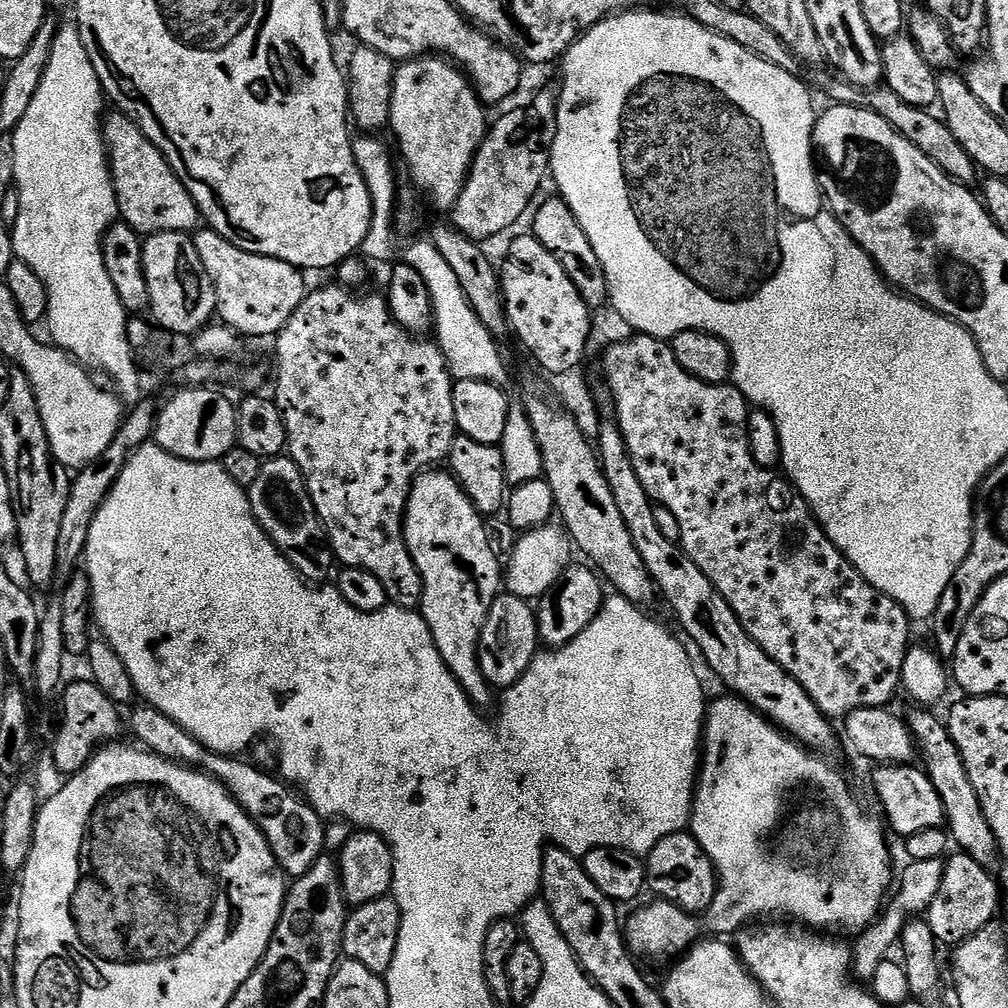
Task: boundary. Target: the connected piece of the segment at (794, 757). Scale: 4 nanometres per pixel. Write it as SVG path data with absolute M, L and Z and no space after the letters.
M724 694L721 700L716 700L707 705L706 708L706 719L704 721L704 727L702 729L702 763L698 769L698 783L696 785L696 795L692 802L692 818L690 821L690 832L696 837L696 840L701 844L702 850L705 854L712 859L713 866L716 868L716 875L719 877L719 888L716 892L716 900L712 905L709 906L706 911L706 918L708 918L708 924L716 932L733 932L733 934L739 933L741 929L745 926L751 925L752 920L760 911L765 908L768 912L781 912L784 916L793 916L796 920L801 920L804 924L809 924L809 929L812 930L824 930L820 928L841 928L844 932L852 932L851 934L863 933L865 929L871 927L875 923L882 912L882 905L885 903L886 897L889 895L888 887L893 887L894 876L892 880L892 856L888 853L888 840L884 837L884 832L886 833L885 825L882 823L881 817L879 815L871 816L866 809L860 805L860 800L856 796L852 796L852 788L848 785L848 780L840 772L835 772L830 765L827 764L827 759L821 758L817 753L807 749L802 744L797 744L791 736L784 735L775 724L770 723L765 716L761 716L755 708L752 708L744 700L737 698L732 694Z

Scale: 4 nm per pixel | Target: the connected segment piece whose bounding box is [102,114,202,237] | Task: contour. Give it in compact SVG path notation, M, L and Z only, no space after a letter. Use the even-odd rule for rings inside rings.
M115 115L103 121L102 135L105 145L110 146L110 171L112 185L116 187L116 207L119 219L145 237L156 236L159 232L195 233L202 224L200 211L194 198L186 190L186 186L177 178L176 171L165 160L164 153L147 140L140 127L132 121L131 116Z

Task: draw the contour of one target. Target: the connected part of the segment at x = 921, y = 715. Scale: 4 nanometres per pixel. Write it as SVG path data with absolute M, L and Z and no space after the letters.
M916 710L906 716L908 729L916 740L919 755L924 756L923 771L927 772L930 782L934 784L934 790L938 792L938 798L942 800L946 831L951 843L956 844L961 853L974 862L978 862L983 868L992 870L998 864L998 849L994 830L990 830L990 822L986 822L986 814L982 814L982 806L978 802L978 794L974 794L974 786L970 786L970 774L966 774L966 766L962 762L962 754L952 736L948 733L948 725L943 719L935 716L932 710Z

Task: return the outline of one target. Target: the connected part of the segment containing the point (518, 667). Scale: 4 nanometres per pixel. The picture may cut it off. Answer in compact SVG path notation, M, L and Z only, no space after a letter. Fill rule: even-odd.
M501 594L490 606L486 622L482 626L478 662L482 674L496 690L507 690L522 678L522 674L536 657L540 632L536 629L536 613L533 605L521 596Z

